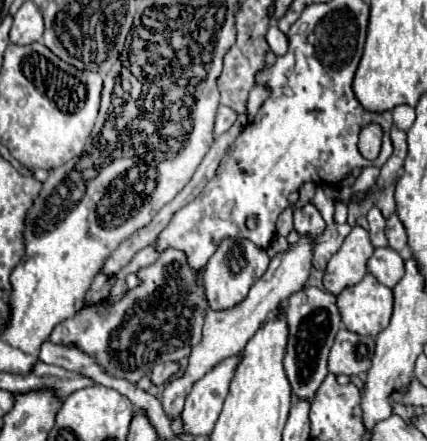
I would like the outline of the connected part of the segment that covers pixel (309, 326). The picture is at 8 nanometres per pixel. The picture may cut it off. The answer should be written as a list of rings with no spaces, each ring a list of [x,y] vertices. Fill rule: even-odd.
[[[304,287],[298,293],[290,295],[286,315],[288,315],[290,337],[288,337],[286,357],[284,357],[284,369],[286,369],[294,395],[308,397],[308,401],[312,401],[320,381],[324,381],[324,377],[328,373],[328,369],[326,369],[328,353],[334,343],[336,331],[340,327],[336,297],[318,287]]]

